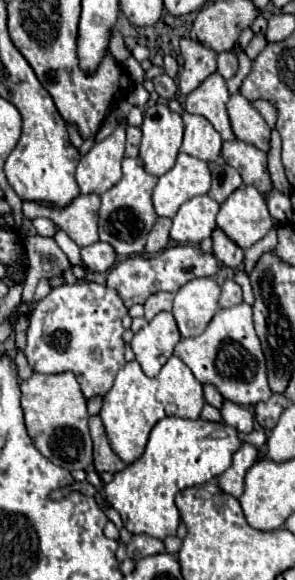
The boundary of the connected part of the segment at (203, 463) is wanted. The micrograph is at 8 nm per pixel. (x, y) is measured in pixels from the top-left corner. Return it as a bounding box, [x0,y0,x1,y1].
[104,416,240,540]

